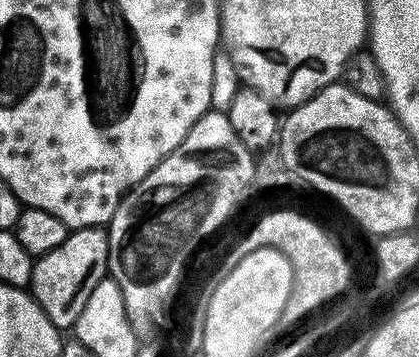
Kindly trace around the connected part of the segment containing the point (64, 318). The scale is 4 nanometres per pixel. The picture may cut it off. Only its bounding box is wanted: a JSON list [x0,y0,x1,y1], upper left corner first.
[28,226,109,329]

